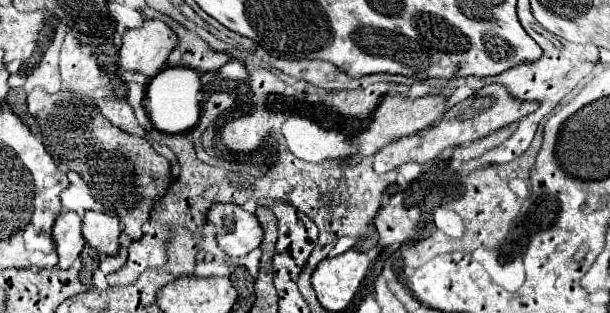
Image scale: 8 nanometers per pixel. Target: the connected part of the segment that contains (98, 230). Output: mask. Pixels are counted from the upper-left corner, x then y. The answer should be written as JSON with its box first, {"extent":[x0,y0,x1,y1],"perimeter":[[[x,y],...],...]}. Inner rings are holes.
{"extent":[83,211,121,255],"perimeter":[[[87,211],[83,217],[83,239],[105,255],[115,255],[119,249],[121,223],[115,215]]]}

